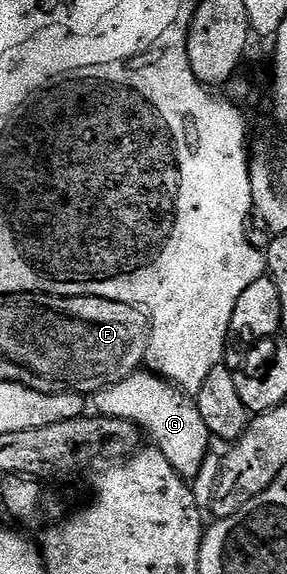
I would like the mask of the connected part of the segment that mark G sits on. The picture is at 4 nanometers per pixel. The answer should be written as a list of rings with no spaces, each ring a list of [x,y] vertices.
[[[136,370],[136,373],[127,376],[124,380],[99,390],[91,399],[96,407],[94,410],[100,416],[127,420],[134,423],[146,434],[148,432],[154,440],[152,442],[169,459],[180,476],[191,481],[193,477],[198,475],[205,463],[209,443],[213,441],[213,434],[208,429],[208,425],[206,425],[203,416],[198,410],[196,402],[184,390],[175,385],[174,382],[170,382],[154,372],[151,372],[151,374],[145,370]]]

